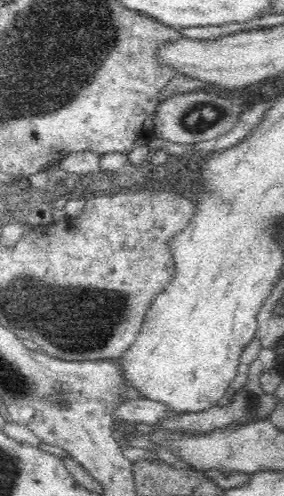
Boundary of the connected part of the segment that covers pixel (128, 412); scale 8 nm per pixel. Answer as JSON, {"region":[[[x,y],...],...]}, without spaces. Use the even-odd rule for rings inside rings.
{"region":[[[128,399],[124,400],[116,410],[114,410],[114,420],[129,422],[144,422],[146,424],[158,424],[168,416],[182,416],[182,411],[170,409],[168,405],[156,400]]]}

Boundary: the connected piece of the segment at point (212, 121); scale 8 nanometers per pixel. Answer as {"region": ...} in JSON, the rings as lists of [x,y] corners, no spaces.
{"region":[[[202,90],[178,93],[166,98],[156,106],[155,137],[176,144],[192,144],[204,140],[215,140],[234,129],[239,122],[242,108],[230,99],[218,97]]]}

